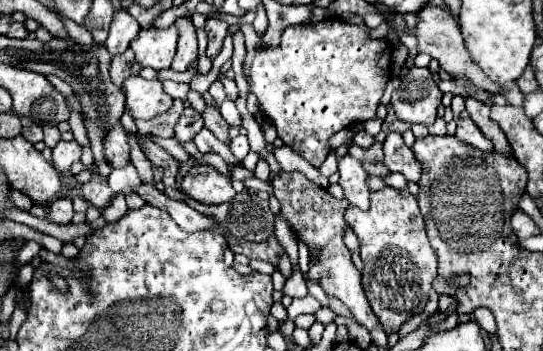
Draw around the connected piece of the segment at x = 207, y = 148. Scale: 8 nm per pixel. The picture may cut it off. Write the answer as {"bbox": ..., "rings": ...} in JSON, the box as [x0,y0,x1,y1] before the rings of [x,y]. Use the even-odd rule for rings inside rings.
{"bbox":[193,127,243,167],"rings":[[[205,127],[195,135],[193,143],[197,145],[197,149],[199,149],[201,153],[217,153],[217,155],[221,155],[221,157],[227,161],[227,165],[231,165],[231,167],[235,167],[235,165],[243,165],[243,163],[231,153],[229,145],[221,143],[221,141],[219,141],[209,129],[205,129]]]}

